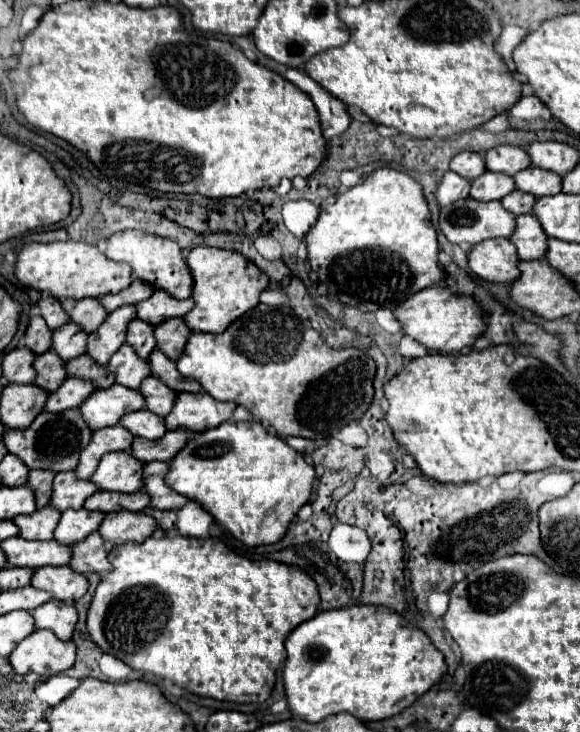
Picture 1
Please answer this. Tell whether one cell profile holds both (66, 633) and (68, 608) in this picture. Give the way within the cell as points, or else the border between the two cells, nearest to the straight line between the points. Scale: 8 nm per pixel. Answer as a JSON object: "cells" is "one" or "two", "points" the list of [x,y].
{"cells":"one","points":[[64,629]]}

